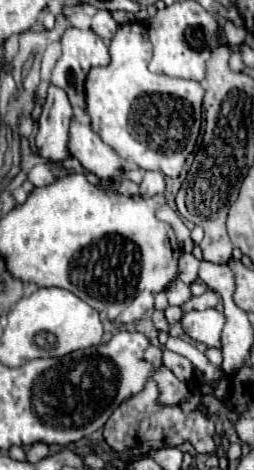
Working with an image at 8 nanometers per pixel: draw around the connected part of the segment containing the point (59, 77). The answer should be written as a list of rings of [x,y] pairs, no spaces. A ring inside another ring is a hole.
[[[68,28],[66,34],[62,36],[62,56],[58,58],[54,70],[52,70],[52,84],[60,86],[68,98],[70,104],[78,110],[86,108],[86,96],[84,96],[84,82],[86,82],[86,74],[90,68],[94,66],[106,66],[110,62],[110,54],[108,54],[108,46],[104,44],[102,38],[94,36],[92,30],[78,30],[78,28]]]

